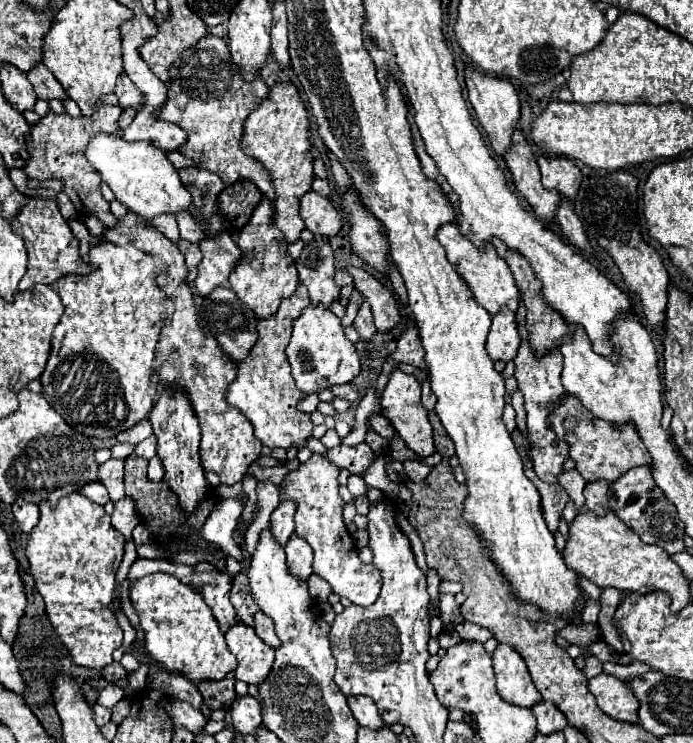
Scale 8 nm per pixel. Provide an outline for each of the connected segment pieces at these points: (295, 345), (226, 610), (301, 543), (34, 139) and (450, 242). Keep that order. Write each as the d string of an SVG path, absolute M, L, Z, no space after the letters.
M308 306L300 318L294 320L294 332L286 354L294 382L304 394L318 394L336 384L350 384L360 372L360 358L354 344L344 336L340 318L324 306Z
M208 562L198 564L196 570L198 572L194 572L192 582L204 590L202 598L212 608L222 634L226 634L226 630L230 630L230 626L238 622L236 610L230 602L230 586L232 586L230 578L224 574L218 574L216 566Z
M296 534L290 536L288 544L284 546L286 556L288 556L288 570L292 576L306 580L312 574L312 550L310 544Z
M100 102L100 110L94 112L94 116L80 116L80 118L72 118L68 114L54 114L50 112L48 116L44 116L36 126L30 128L28 136L26 136L26 144L28 144L28 154L30 160L24 168L24 172L30 178L36 180L62 180L64 182L64 192L70 198L70 202L74 204L74 208L80 214L86 216L96 216L98 220L102 220L108 228L116 226L116 218L110 212L110 204L104 200L102 192L100 192L100 174L90 166L90 162L86 162L84 150L90 142L90 138L94 138L94 134L118 134L118 120L122 114L122 106L108 106Z
M444 224L438 230L438 240L440 244L446 248L448 258L458 264L458 272L462 274L462 278L466 280L466 284L470 286L470 290L474 292L474 298L478 300L478 304L488 310L492 316L498 314L498 310L502 306L508 306L512 312L518 310L520 304L520 294L516 288L516 282L512 280L512 272L508 268L508 264L496 254L494 246L486 246L484 252L480 252L468 238L464 238L458 230L458 224Z

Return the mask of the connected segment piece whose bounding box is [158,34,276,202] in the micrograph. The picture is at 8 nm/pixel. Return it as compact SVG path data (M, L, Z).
M208 34L194 48L188 48L182 54L180 62L170 68L170 78L172 82L168 102L162 106L162 112L158 116L186 130L188 142L182 146L180 152L192 158L194 162L200 162L204 170L218 174L226 186L248 178L272 202L276 202L270 174L266 174L266 168L256 158L250 158L240 148L246 118L268 96L268 86L262 82L262 78L256 78L252 84L248 84L232 62L228 54L228 44L212 34Z

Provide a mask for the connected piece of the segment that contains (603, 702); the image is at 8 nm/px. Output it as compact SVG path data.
M602 672L588 682L588 688L604 714L622 722L638 722L638 698L626 682Z

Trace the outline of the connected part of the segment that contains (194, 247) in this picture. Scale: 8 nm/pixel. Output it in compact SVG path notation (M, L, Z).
M180 240L180 242L178 242L178 250L182 250L188 268L196 268L196 266L200 264L202 252L200 252L200 246L198 246L198 244L190 244L190 242L186 242L186 240Z

